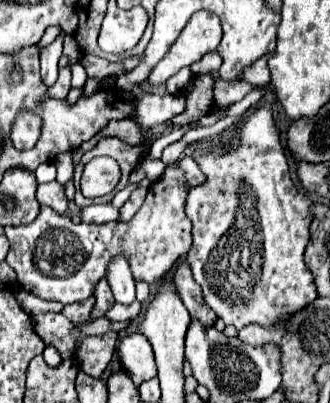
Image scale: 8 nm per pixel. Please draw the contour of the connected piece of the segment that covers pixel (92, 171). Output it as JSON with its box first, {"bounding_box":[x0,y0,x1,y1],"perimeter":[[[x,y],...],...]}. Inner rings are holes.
{"bounding_box":[82,158,120,198],"perimeter":[[[94,158],[84,166],[82,194],[88,198],[104,196],[114,190],[120,180],[120,168],[112,158]]]}

